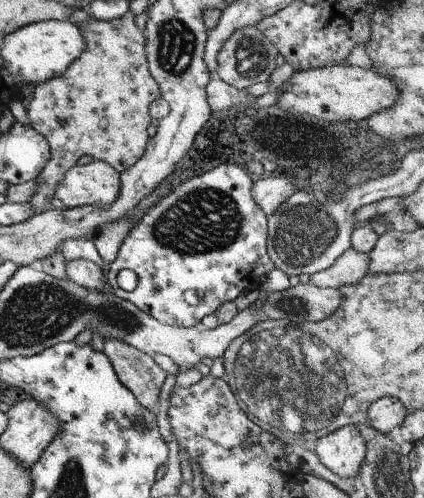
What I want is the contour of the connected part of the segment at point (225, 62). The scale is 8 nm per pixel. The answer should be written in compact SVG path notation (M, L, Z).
M254 26L236 29L220 47L216 55L216 72L220 80L236 89L246 89L249 85L268 80L275 68L274 59L278 51L274 45Z

